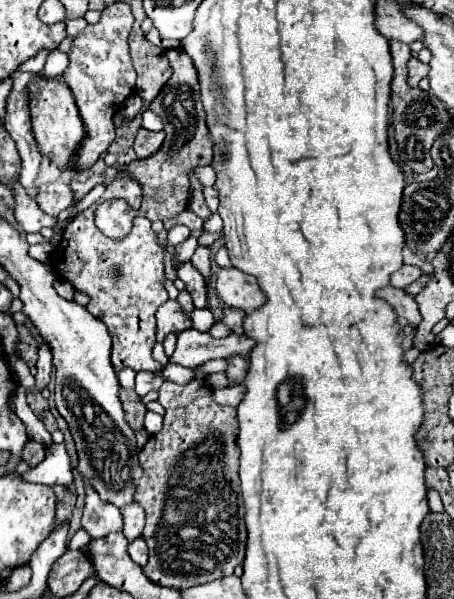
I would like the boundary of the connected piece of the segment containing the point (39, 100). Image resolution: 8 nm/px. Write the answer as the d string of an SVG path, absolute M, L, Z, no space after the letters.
M35 74L27 84L29 90L29 110L31 110L31 122L33 122L33 134L39 144L39 150L45 158L55 162L61 170L65 170L73 158L73 150L77 150L77 144L85 136L85 126L81 126L81 116L75 106L71 90L61 82L59 78L47 78L43 74Z

